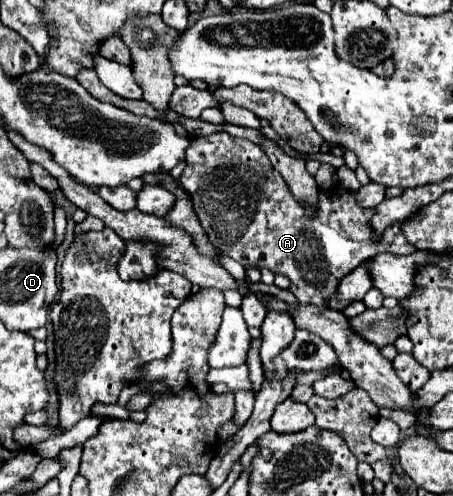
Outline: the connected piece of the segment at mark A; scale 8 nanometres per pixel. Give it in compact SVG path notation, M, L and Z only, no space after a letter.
M225 132L191 140L191 146L187 148L187 168L181 174L181 184L193 198L193 210L199 218L199 224L207 232L209 242L219 252L241 262L247 268L269 268L273 274L287 276L291 282L289 290L301 304L325 306L329 296L335 294L339 280L375 254L391 252L407 256L417 250L407 242L401 230L403 222L391 224L381 236L377 236L369 224L375 208L361 208L356 201L356 193L341 186L319 189L319 202L315 206L295 200L283 176L273 170L269 158L255 142L233 138Z

